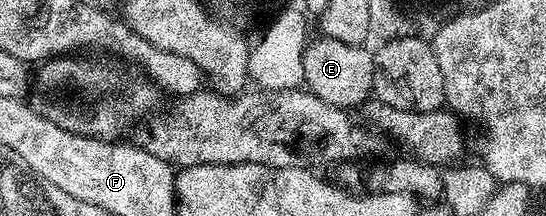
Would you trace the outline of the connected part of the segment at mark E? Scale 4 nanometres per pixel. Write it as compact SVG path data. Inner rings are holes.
M325 36L311 37L304 52L304 86L310 93L320 96L333 106L355 108L374 90L376 58L362 44L341 42Z

